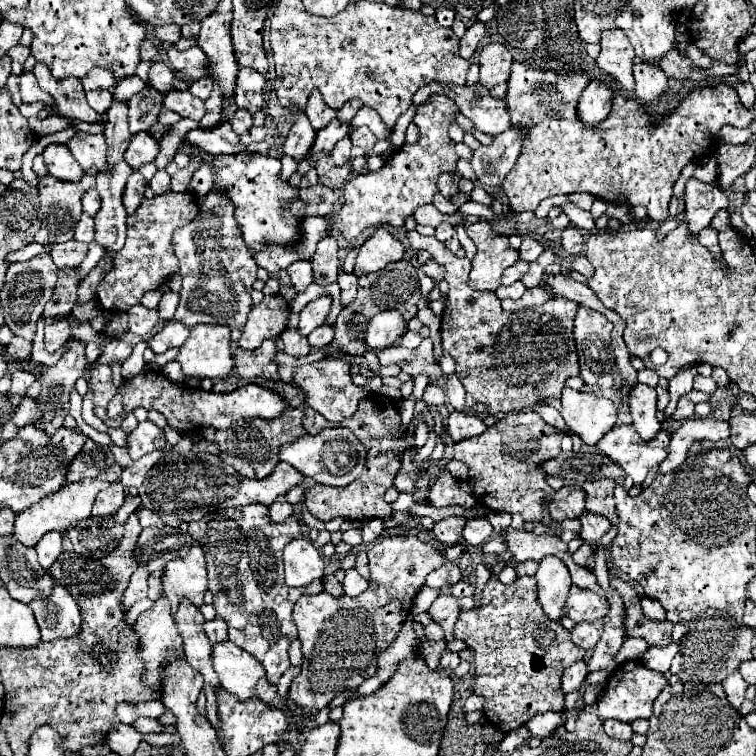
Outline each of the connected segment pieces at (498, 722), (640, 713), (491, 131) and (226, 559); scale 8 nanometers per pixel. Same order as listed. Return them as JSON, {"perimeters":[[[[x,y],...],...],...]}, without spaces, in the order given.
{"perimeters":[[[[491,574],[489,582],[479,594],[479,610],[459,614],[459,620],[455,624],[455,638],[467,642],[467,648],[475,652],[473,672],[477,674],[473,692],[487,700],[483,706],[483,714],[487,716],[487,720],[505,733],[527,724],[537,714],[549,710],[563,710],[563,692],[559,686],[561,676],[565,668],[569,668],[577,660],[583,660],[585,656],[585,650],[577,648],[571,642],[571,632],[563,628],[559,622],[547,618],[547,614],[539,606],[537,584],[531,576],[515,578],[511,584],[501,584],[499,578]]],[[[639,660],[625,662],[625,664],[617,666],[615,672],[609,676],[605,690],[603,690],[601,698],[597,700],[597,712],[603,720],[615,718],[615,720],[621,720],[621,722],[633,722],[637,718],[649,718],[651,710],[653,710],[653,700],[659,696],[659,692],[665,686],[667,686],[665,674],[647,668]]],[[[433,82],[433,84],[427,84],[421,90],[417,90],[417,94],[413,96],[413,106],[419,108],[421,102],[425,102],[433,94],[449,96],[457,104],[459,112],[463,116],[467,116],[469,120],[473,120],[477,130],[481,130],[489,136],[497,136],[511,126],[507,100],[491,96],[489,90],[481,84],[453,86],[453,84]]],[[[247,504],[223,508],[189,524],[189,534],[203,546],[209,574],[209,590],[217,616],[229,626],[229,640],[253,654],[267,670],[269,682],[277,684],[283,672],[291,666],[287,650],[297,638],[293,622],[293,606],[305,594],[321,590],[293,590],[283,582],[283,548],[305,534],[299,518],[291,516],[283,524],[269,518],[267,506]]]]}

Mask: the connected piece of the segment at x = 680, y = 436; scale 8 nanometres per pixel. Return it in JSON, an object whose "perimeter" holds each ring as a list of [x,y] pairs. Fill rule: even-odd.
{"perimeter":[[[685,420],[671,438],[671,448],[667,458],[657,466],[657,474],[669,474],[673,472],[685,458],[687,458],[687,450],[689,450],[689,442],[693,442],[693,438],[703,438],[709,442],[719,442],[725,440],[729,436],[729,426],[727,422],[719,422],[719,420]]]}

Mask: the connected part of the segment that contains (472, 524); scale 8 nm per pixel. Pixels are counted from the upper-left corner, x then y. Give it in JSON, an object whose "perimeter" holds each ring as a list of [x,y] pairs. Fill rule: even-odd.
{"perimeter":[[[469,518],[463,528],[463,538],[471,546],[479,546],[487,542],[491,534],[493,534],[493,526],[489,524],[487,518]]]}

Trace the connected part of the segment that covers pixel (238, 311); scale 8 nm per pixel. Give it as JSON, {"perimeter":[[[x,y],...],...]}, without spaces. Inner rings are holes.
{"perimeter":[[[213,188],[201,202],[197,218],[173,234],[175,254],[182,278],[180,304],[175,318],[193,324],[223,324],[243,330],[251,312],[251,284],[257,280],[257,262],[241,238],[235,206],[225,190]]]}

